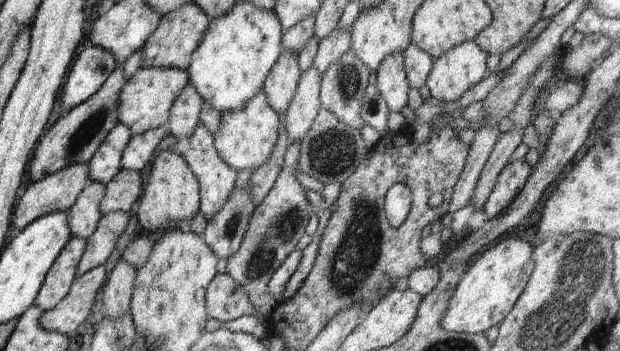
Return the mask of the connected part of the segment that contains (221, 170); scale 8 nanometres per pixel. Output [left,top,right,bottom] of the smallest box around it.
[177,123,238,220]

